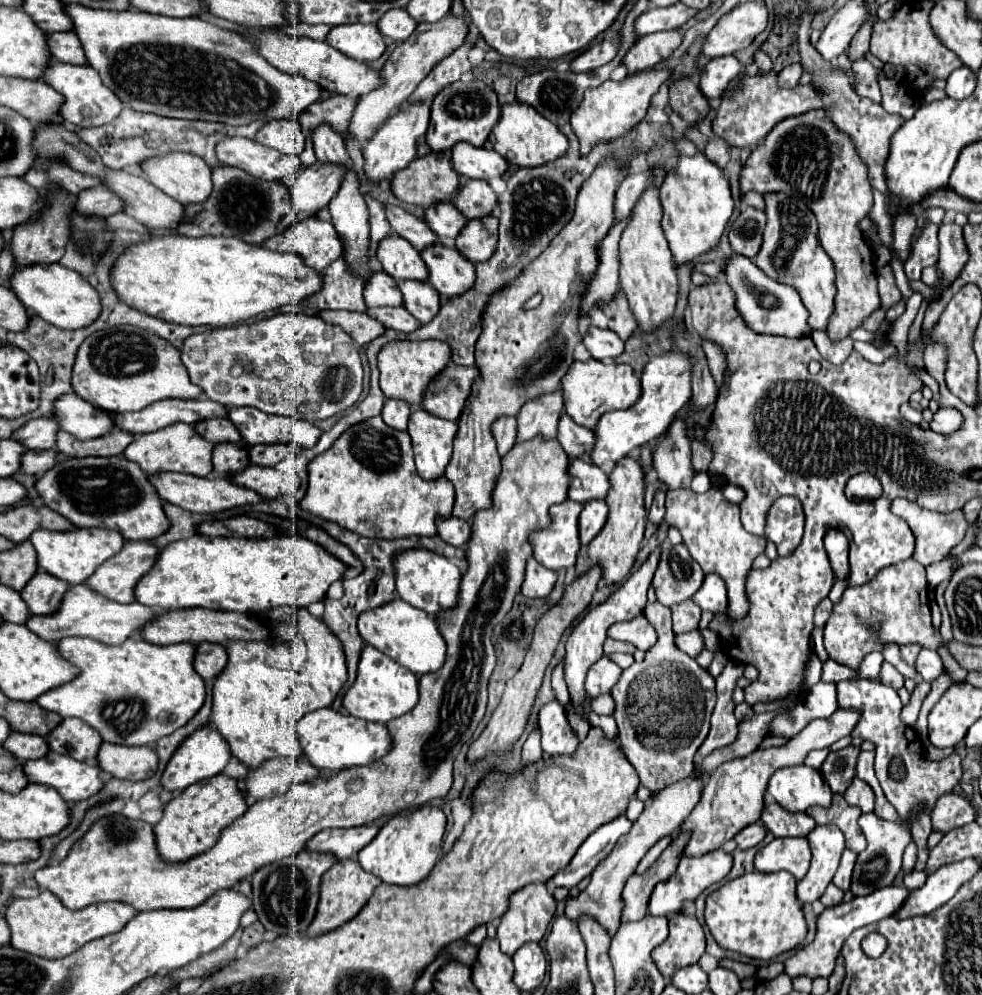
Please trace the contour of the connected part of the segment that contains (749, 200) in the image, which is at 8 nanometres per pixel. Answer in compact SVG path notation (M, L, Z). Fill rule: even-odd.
M750 191L742 195L741 202L741 207L743 209L745 209L748 206L752 206L763 211L765 208L763 195L754 191Z

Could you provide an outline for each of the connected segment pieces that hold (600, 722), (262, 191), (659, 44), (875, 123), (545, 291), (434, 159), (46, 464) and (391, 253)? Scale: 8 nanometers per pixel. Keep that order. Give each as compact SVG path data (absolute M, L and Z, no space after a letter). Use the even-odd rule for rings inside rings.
M590 711L588 721L590 721L590 725L600 727L600 729L606 733L606 737L610 737L610 739L614 739L614 737L618 735L616 721L614 721L614 717L612 717L612 715L596 715L594 711Z
M222 167L212 171L214 191L202 205L188 205L188 223L178 227L178 233L188 237L204 235L228 235L238 237L246 243L262 245L266 239L274 237L280 229L286 231L294 221L294 209L290 205L290 191L282 181L258 181L242 169Z
M678 29L644 35L628 51L628 55L624 57L624 65L628 67L628 73L650 69L668 59L680 47L680 43L682 43L682 33Z
M804 13L800 29L798 29L798 45L800 45L802 65L804 65L806 71L810 71L814 75L814 85L818 87L822 97L826 97L830 101L830 109L826 109L828 117L834 121L834 125L840 131L848 133L854 139L860 157L866 161L866 165L870 169L870 183L872 183L872 187L876 187L878 191L886 193L886 181L882 181L882 161L886 161L886 149L890 147L890 137L904 123L904 119L900 115L886 113L882 109L882 105L878 105L878 103L874 103L870 99L858 97L852 91L848 77L842 75L838 69L834 69L828 61L824 61L818 55L818 51L810 45L810 23L812 23L812 15Z
M606 155L594 173L584 181L582 189L578 191L576 209L568 225L554 237L554 241L548 245L548 249L534 261L530 267L526 267L524 277L518 277L514 285L502 289L502 293L494 293L490 299L490 305L486 307L484 319L482 319L482 337L476 345L476 367L480 369L478 385L474 385L474 397L466 403L466 413L462 413L462 421L458 421L458 437L454 439L454 455L450 465L446 467L446 479L456 489L456 503L454 503L454 517L472 521L474 513L480 509L492 507L492 491L496 487L498 475L500 475L500 455L496 451L496 441L490 433L490 425L498 417L512 417L518 413L518 409L530 399L538 397L542 393L554 393L560 389L560 379L566 375L570 363L574 361L574 347L582 339L578 333L578 301L580 293L586 287L586 281L592 277L594 269L598 267L598 255L596 247L598 241L608 233L608 229L614 225L614 197L618 191L620 181L624 179L624 169L630 167L630 159L624 159L620 155ZM542 293L544 301L538 309L524 311L524 303L534 295Z
M430 153L426 157L418 157L416 161L412 161L412 165L408 165L392 181L392 193L400 201L412 203L412 205L418 205L418 207L430 207L434 203L450 201L460 191L460 187L462 187L462 181L460 181L460 175L452 167L450 153L446 155L446 163L444 163L444 153Z
M56 447L50 451L26 451L22 455L22 469L20 471L44 475L56 463L58 463L58 449Z
M398 235L390 237L390 241L382 241L376 257L382 269L396 281L428 281L428 267L420 253Z

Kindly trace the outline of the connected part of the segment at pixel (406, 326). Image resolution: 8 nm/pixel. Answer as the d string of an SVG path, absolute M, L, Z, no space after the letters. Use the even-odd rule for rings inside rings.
M404 307L398 309L368 309L368 315L378 319L386 329L402 331L402 333L412 333L422 327L420 321L416 321Z

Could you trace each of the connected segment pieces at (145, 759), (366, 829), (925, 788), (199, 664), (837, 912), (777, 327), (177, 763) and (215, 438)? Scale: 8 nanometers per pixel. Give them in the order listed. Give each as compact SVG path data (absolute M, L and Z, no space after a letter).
M104 743L98 751L98 765L118 779L142 781L158 769L158 753L152 747L126 747Z
M360 825L350 829L324 829L306 845L308 851L334 853L338 859L348 859L366 847L378 835L378 825Z
M842 681L838 683L838 703L846 709L862 709L862 721L858 723L858 729L854 729L852 737L868 739L876 745L876 777L880 781L880 787L890 801L890 805L896 809L900 819L908 819L912 811L916 811L922 805L920 815L912 819L912 839L918 845L918 863L916 869L922 871L928 861L928 837L932 833L930 813L934 809L934 803L940 795L950 793L962 777L962 763L956 753L952 753L948 759L934 763L930 761L922 749L916 733L906 727L900 721L902 701L898 693L880 681Z
M198 645L194 667L202 679L216 679L228 663L228 653L224 645Z
M892 885L892 887L886 887L886 889L878 889L866 897L856 897L852 899L850 903L840 903L836 907L830 907L826 909L820 917L818 917L818 933L816 933L816 939L798 949L784 965L786 965L786 973L794 979L794 977L800 977L800 975L806 975L810 979L818 979L818 977L824 977L828 979L834 971L834 963L836 963L836 957L842 949L842 943L850 937L852 931L864 927L864 925L870 925L870 923L876 923L880 919L886 919L886 917L892 917L900 911L900 907L904 905L904 901L908 899L910 891L902 885Z
M732 257L726 265L726 281L732 285L734 293L738 293L738 311L742 311L742 317L750 329L756 333L768 333L768 335L782 335L782 337L806 337L812 333L812 327L808 325L808 311L802 305L798 293L790 289L788 285L778 285L778 281L770 281L748 257Z
M206 725L206 729L198 729L198 733L192 733L182 743L182 749L178 749L178 753L174 753L174 757L170 759L170 763L162 775L160 785L162 785L162 789L166 789L170 793L174 793L176 789L186 789L192 783L198 783L202 779L208 779L208 777L222 773L222 769L228 765L230 759L232 759L230 747L222 739L222 735L214 733L214 727Z
M226 419L226 421L204 421L202 425L196 425L194 429L202 439L210 441L212 445L218 445L218 443L240 445L242 443L240 433L238 433L238 429L234 429L230 419Z

